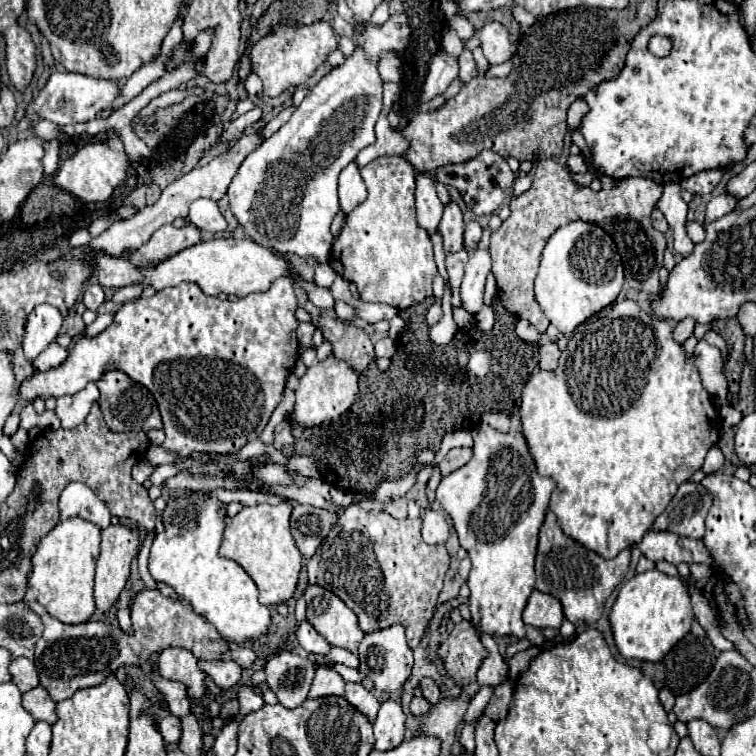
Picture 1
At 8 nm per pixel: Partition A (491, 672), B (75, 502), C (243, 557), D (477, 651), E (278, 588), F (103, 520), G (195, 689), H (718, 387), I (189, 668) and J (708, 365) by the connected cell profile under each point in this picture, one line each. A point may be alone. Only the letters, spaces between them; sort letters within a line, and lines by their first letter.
A
B F
C E
D
G I
H J

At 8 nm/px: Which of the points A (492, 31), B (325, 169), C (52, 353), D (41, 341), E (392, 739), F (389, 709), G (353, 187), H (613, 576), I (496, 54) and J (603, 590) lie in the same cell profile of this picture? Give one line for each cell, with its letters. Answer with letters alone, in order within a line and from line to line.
A I
B
C
D
E F
G
H J

